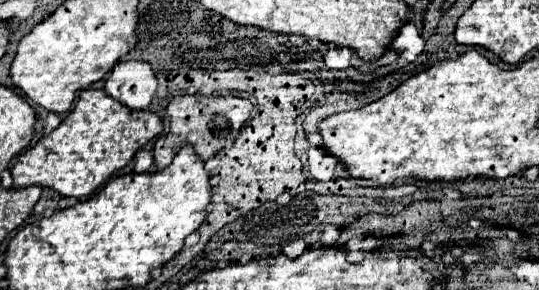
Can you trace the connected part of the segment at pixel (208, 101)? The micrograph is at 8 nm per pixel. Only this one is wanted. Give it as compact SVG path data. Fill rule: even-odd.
M175 96L169 106L165 108L165 112L169 114L169 132L161 138L157 138L155 146L153 146L153 158L155 158L155 168L163 170L165 166L171 164L173 156L179 152L179 148L183 146L193 146L197 156L207 162L211 156L215 156L221 148L225 148L227 138L235 138L241 130L241 126L245 124L245 120L249 118L253 106L249 100L245 98L235 98L235 96L227 96L227 98L213 98L213 96Z

